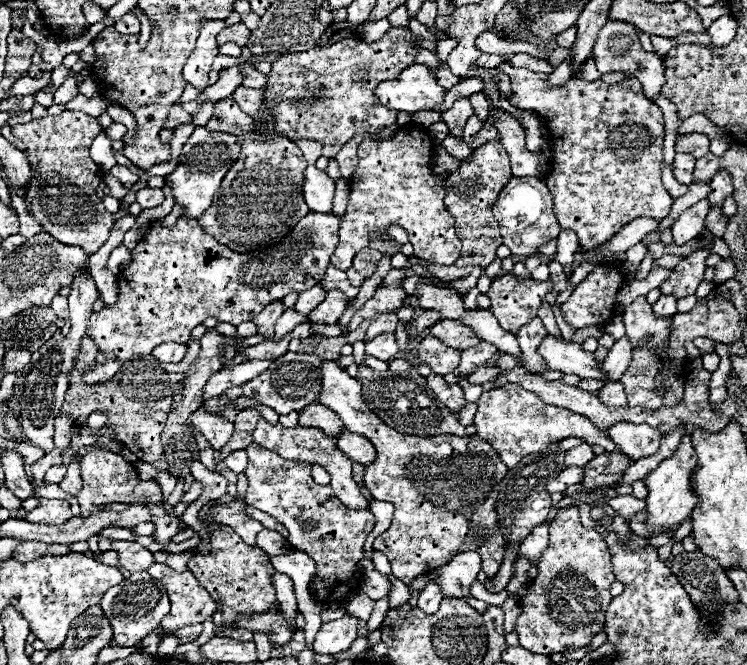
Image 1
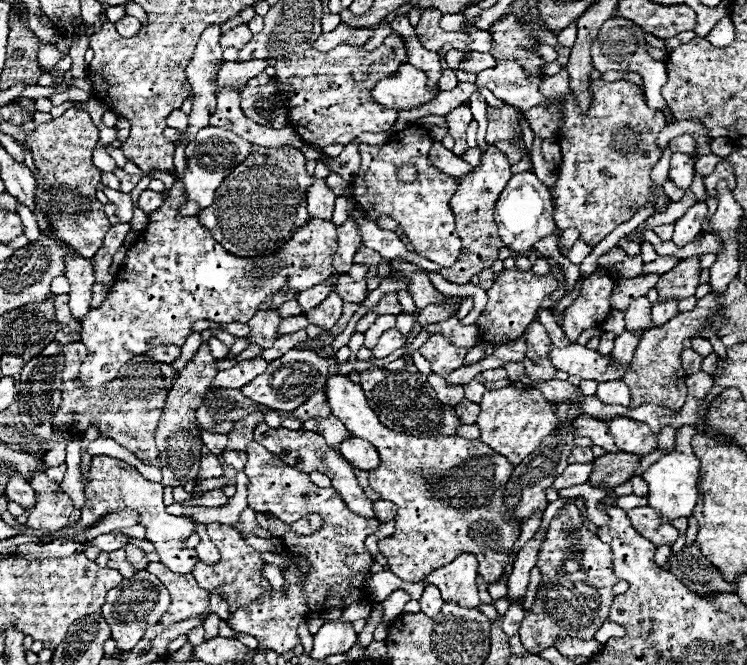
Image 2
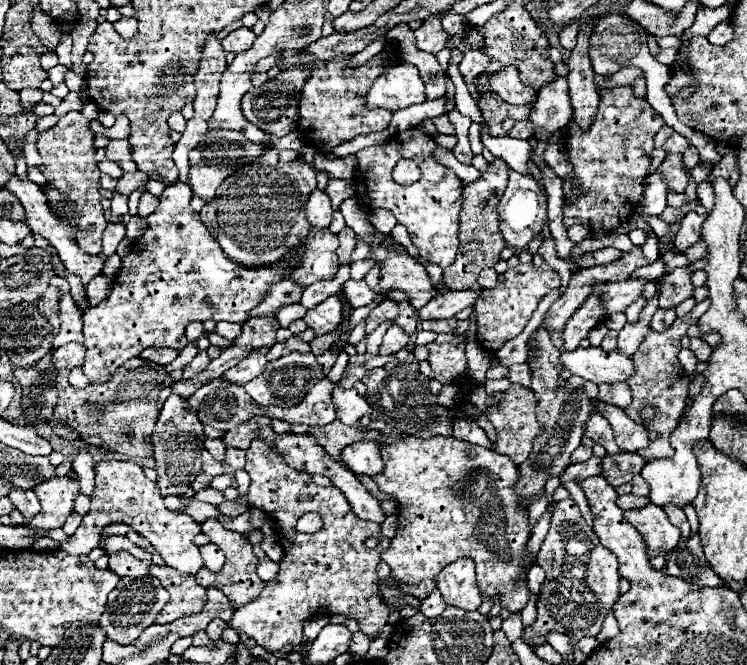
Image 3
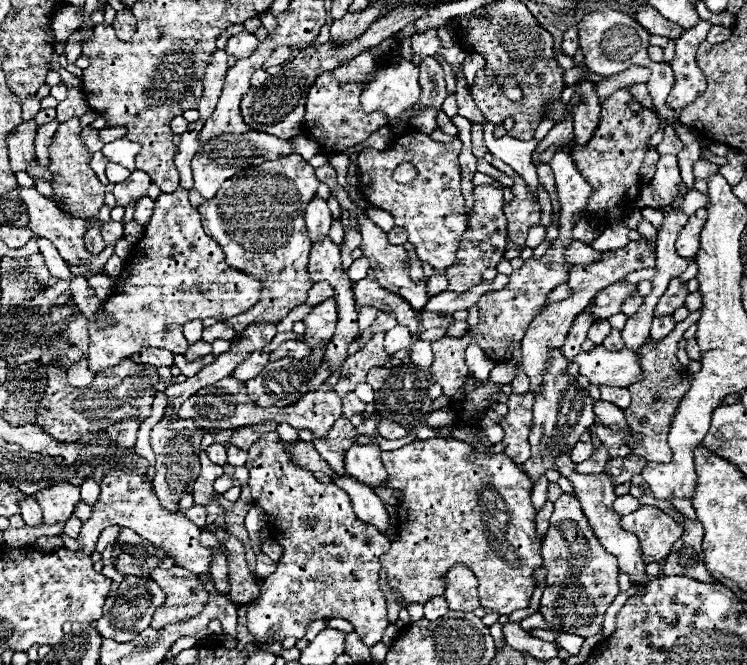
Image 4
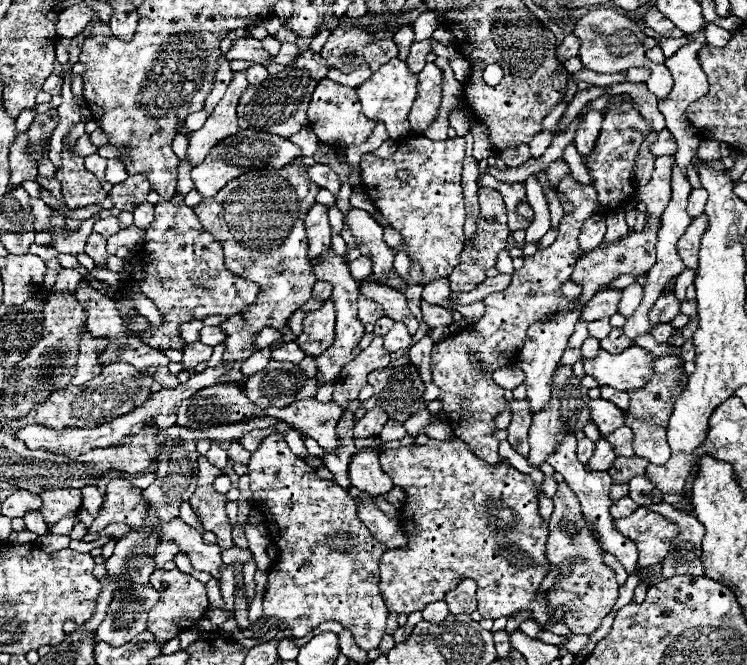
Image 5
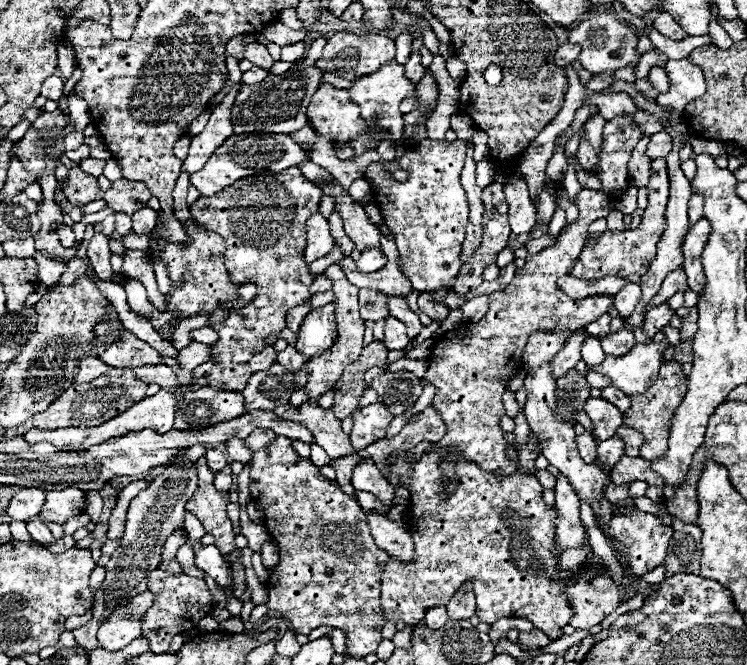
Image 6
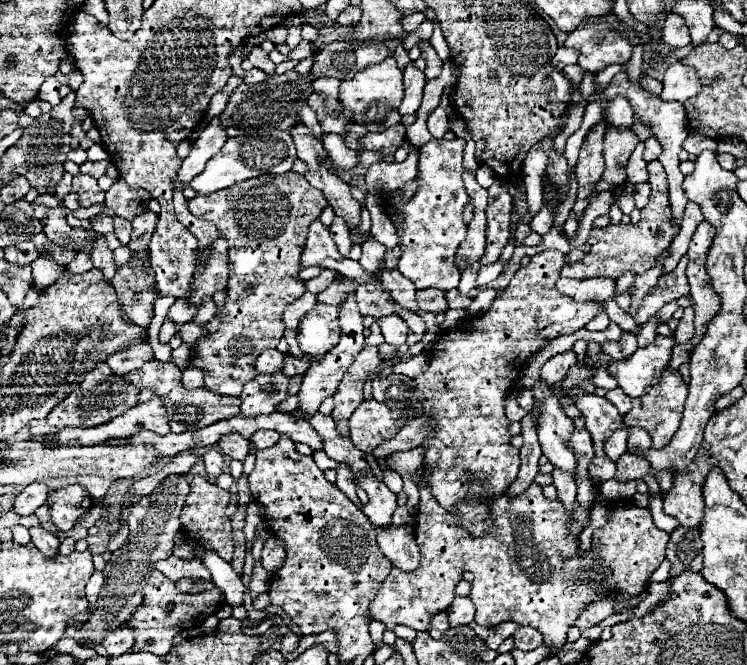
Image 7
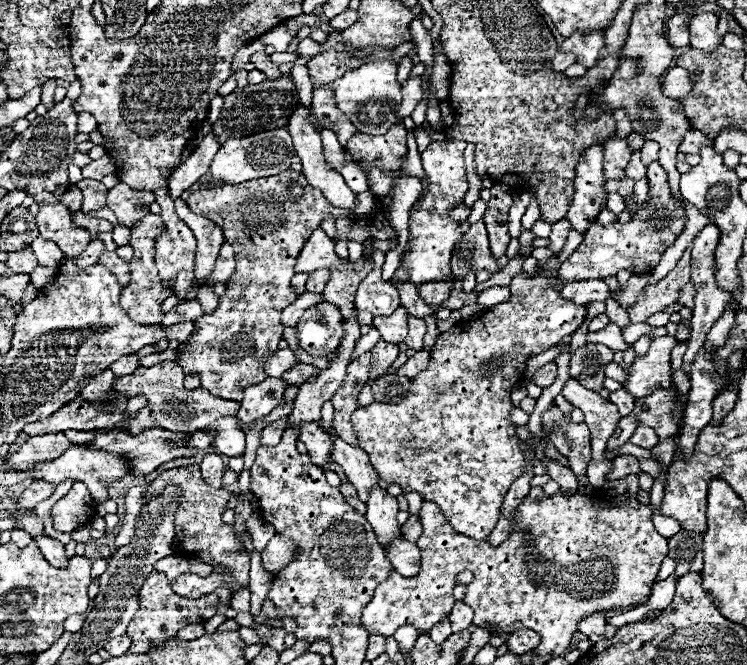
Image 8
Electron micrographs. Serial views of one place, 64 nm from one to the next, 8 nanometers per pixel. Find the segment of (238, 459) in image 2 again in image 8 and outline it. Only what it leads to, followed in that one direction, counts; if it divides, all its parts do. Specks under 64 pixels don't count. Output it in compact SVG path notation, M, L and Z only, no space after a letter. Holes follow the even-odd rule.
M226 416L222 420L216 420L214 424L206 426L216 430L216 440L214 440L214 448L224 454L224 456L242 456L246 442L244 442L244 432L240 432L240 428L236 428L236 418Z

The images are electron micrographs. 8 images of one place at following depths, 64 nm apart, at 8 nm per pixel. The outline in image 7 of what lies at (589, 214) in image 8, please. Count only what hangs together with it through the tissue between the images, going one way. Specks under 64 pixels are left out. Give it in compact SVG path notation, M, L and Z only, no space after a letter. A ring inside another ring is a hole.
M598 120L590 132L584 138L584 144L580 148L580 156L578 156L578 164L576 164L576 178L578 178L578 198L576 204L572 208L572 212L580 218L580 212L584 212L584 208L588 206L588 196L594 190L594 184L600 180L602 172L604 172L604 158L602 158L602 138L606 132L606 122Z

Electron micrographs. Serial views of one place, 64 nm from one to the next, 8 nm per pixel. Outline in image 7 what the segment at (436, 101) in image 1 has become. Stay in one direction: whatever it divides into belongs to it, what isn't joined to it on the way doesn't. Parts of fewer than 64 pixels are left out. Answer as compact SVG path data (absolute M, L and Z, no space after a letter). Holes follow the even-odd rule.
M394 58L384 60L372 68L360 70L352 80L342 80L342 86L340 86L342 104L352 110L354 120L358 124L364 124L368 132L384 132L400 124L398 106L402 102L402 96L404 96L402 70L396 66Z

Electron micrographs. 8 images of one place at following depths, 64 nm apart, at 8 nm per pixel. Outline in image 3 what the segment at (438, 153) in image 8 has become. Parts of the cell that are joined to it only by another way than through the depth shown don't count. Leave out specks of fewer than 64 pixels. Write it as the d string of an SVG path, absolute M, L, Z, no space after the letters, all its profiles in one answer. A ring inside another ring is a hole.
M418 128L398 132L398 136L394 136L388 144L364 148L356 152L358 172L354 176L354 186L366 208L390 210L396 216L398 224L408 228L410 240L424 260L446 268L454 264L458 252L458 212L462 180L458 180L456 174L432 160L434 148L434 140ZM404 158L414 160L422 170L422 178L412 186L400 186L392 180L392 168L398 164L398 160Z

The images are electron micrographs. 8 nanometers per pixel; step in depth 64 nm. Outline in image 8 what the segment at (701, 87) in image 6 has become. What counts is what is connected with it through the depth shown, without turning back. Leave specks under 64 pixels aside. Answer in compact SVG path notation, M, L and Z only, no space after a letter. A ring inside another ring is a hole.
M680 66L668 68L668 72L664 76L662 92L664 92L664 96L668 96L672 100L686 98L692 92L692 80L690 80L688 70L686 68L680 68Z

